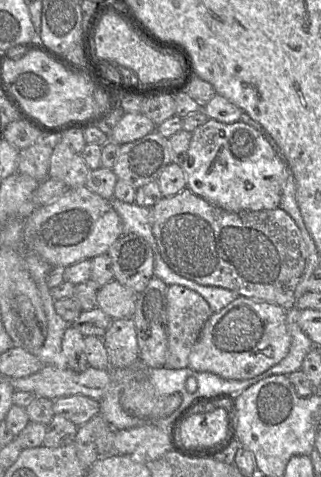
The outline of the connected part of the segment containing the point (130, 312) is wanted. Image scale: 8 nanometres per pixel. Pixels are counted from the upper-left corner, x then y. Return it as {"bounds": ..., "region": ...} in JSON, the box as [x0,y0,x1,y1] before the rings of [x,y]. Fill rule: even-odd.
{"bounds":[97,280,137,320],"region":[[[112,280],[97,292],[97,306],[113,320],[132,318],[136,309],[137,294]]]}

